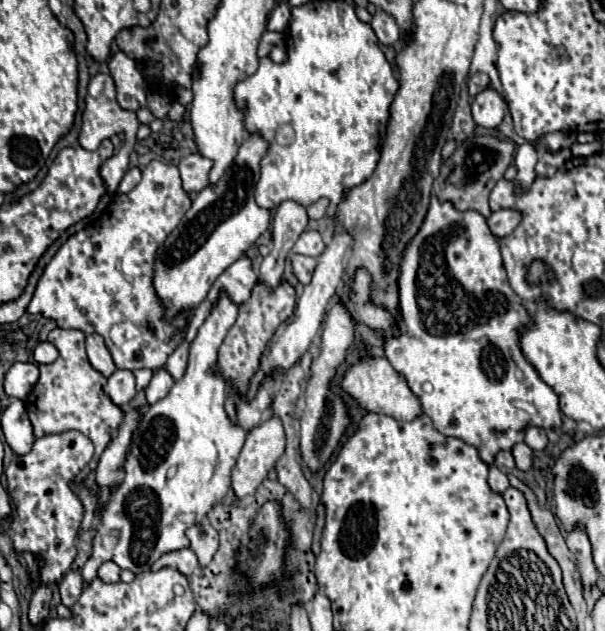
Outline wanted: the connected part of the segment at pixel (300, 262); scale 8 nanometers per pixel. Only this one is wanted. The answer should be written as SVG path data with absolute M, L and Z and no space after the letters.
M291 255L291 263L293 263L293 273L295 277L307 285L311 281L311 275L317 267L317 261L313 257L307 257L307 255Z

